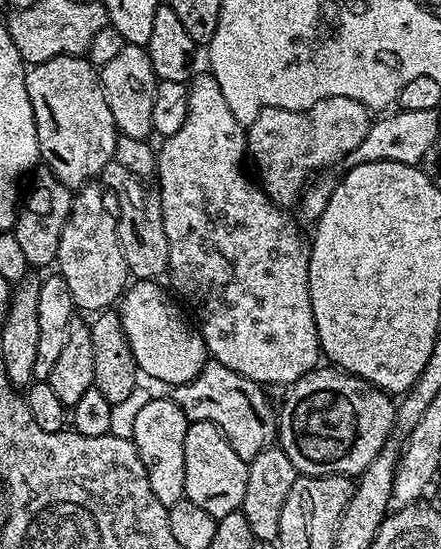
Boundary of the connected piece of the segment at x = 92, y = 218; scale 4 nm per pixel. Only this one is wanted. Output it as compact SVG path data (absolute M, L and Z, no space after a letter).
M87 183L71 196L68 219L64 223L64 231L60 231L56 262L57 272L64 283L68 283L68 291L72 291L75 310L89 315L111 308L128 288L128 270L124 251L120 251L118 222L115 214L106 210L101 192L103 190L97 184Z

